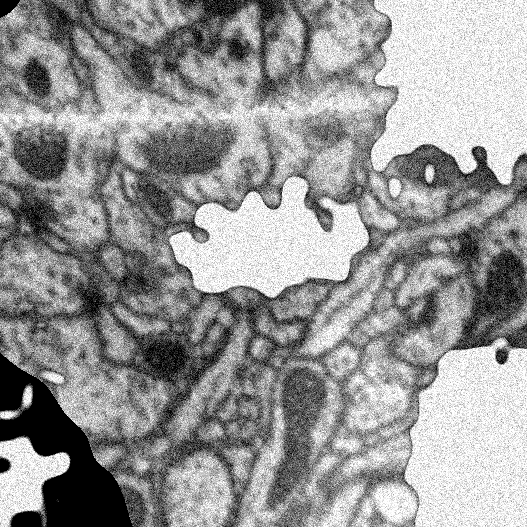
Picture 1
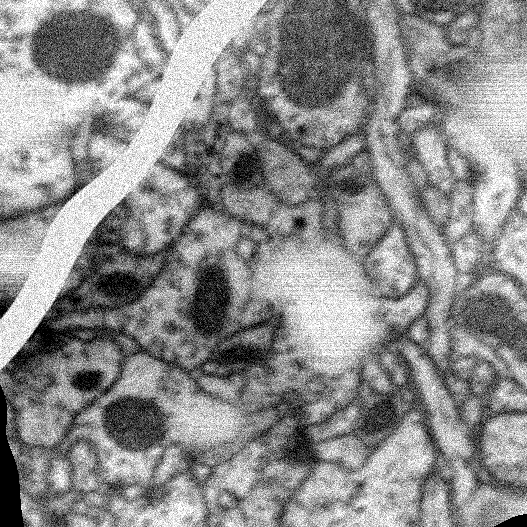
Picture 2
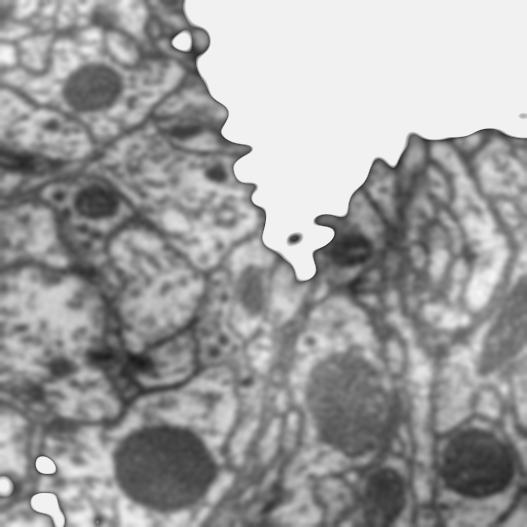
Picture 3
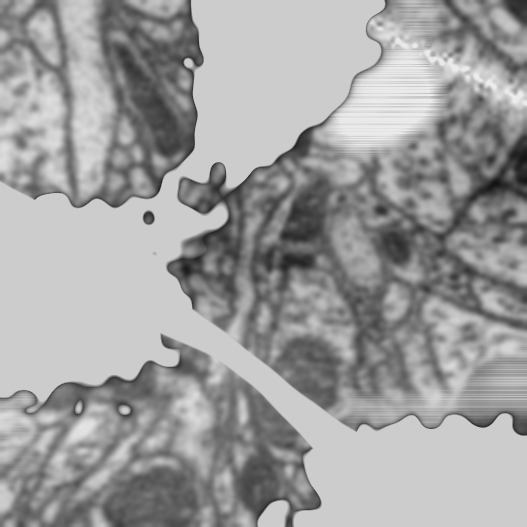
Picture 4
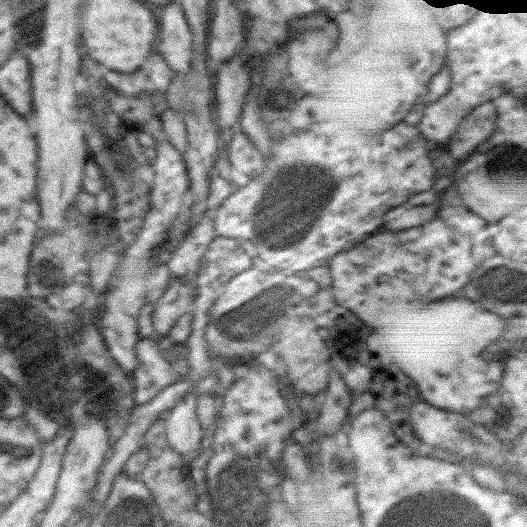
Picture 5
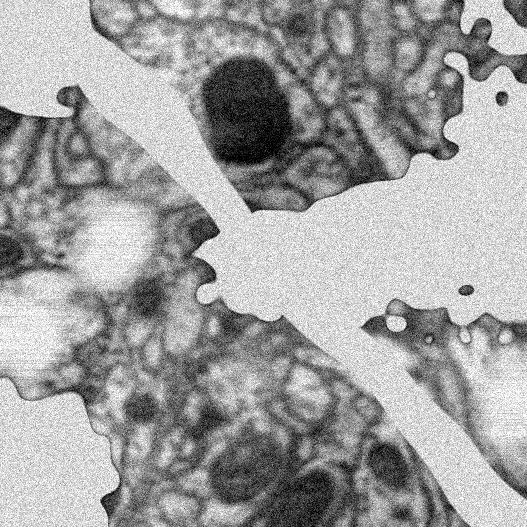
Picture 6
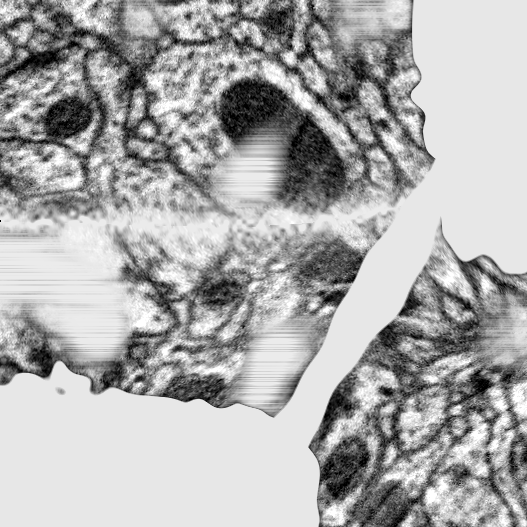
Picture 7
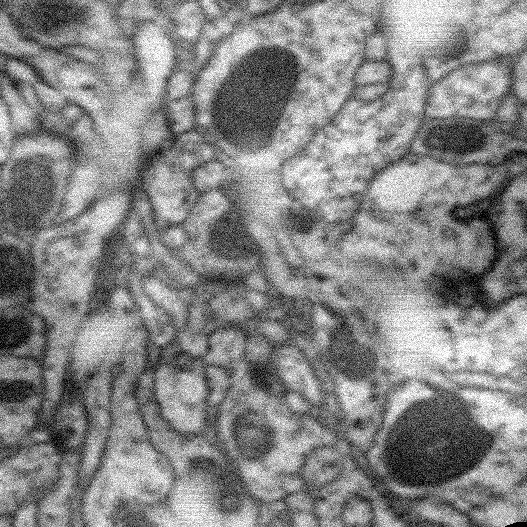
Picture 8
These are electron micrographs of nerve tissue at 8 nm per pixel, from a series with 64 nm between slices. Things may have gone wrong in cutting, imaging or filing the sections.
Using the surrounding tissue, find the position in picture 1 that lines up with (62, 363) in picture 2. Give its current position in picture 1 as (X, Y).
(42, 50)

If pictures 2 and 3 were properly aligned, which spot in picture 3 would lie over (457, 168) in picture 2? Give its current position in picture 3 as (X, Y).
(458, 265)

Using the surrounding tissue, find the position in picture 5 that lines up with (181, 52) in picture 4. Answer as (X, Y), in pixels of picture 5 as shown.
(145, 112)

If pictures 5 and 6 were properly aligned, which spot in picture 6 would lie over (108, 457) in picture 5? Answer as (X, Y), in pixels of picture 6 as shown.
(444, 372)

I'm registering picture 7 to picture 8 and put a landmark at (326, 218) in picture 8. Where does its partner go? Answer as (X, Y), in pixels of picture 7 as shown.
(182, 289)

